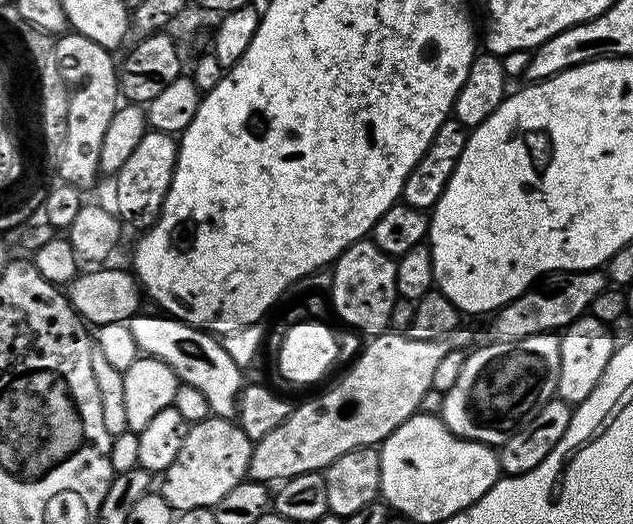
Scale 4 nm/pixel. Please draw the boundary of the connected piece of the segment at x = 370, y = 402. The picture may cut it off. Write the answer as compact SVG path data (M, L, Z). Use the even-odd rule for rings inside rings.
M466 325L452 329L444 339L411 339L406 333L390 334L373 336L372 343L378 359L356 360L351 365L350 372L335 387L328 388L319 399L310 399L299 407L297 404L289 417L278 426L277 431L268 433L253 444L248 472L253 482L270 485L275 481L291 479L300 473L322 471L349 451L370 449L381 444L405 419L418 411L420 397L424 397L424 393L428 393L435 386L434 378L438 375L438 366L449 353L450 347L469 348L475 342L473 329Z

